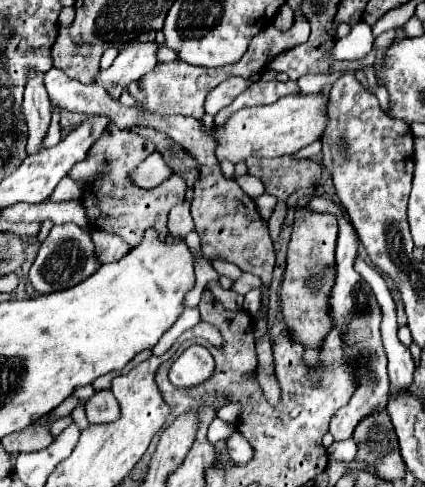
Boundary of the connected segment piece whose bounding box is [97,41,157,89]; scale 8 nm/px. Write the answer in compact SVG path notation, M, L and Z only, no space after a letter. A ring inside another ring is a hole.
M133 41L119 51L117 59L109 69L99 73L97 85L101 85L103 89L109 89L109 85L113 83L127 87L131 81L137 81L155 67L157 67L157 43Z

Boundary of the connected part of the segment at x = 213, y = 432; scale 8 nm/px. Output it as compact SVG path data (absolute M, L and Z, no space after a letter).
M215 417L215 419L211 421L211 425L209 425L207 439L211 439L211 443L217 443L217 441L221 441L221 439L225 441L225 439L229 439L231 433L235 433L235 431L237 431L237 427L235 427L233 423L227 423L227 421Z

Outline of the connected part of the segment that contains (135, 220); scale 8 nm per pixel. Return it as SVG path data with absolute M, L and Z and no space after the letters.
M111 123L103 131L103 135L93 143L83 163L77 163L69 171L69 177L79 183L83 183L83 177L97 177L89 183L83 183L83 195L81 195L81 205L85 207L87 221L89 221L89 227L87 227L89 233L95 229L103 229L103 231L119 235L131 247L135 247L135 243L139 243L147 227L167 231L169 211L185 199L185 189L187 189L185 181L181 177L171 177L159 187L143 189L143 187L137 187L129 177L131 171L153 151L155 151L155 145L149 139L137 135L135 131L117 129Z

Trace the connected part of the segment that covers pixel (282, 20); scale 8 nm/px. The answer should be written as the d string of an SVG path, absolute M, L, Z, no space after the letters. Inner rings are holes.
M281 7L279 11L277 11L277 15L275 15L275 21L273 21L273 25L275 27L279 27L279 29L285 29L287 25L291 25L291 21L293 21L293 13L291 13L291 7Z

